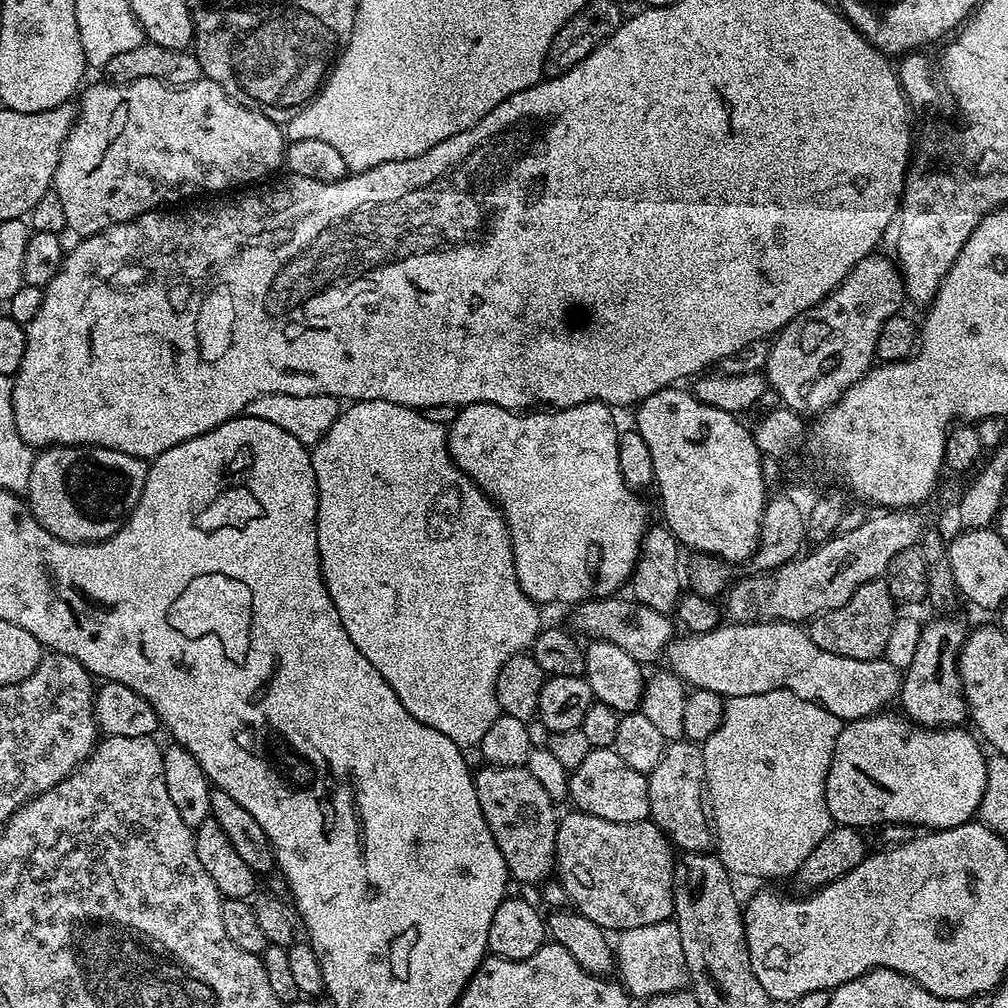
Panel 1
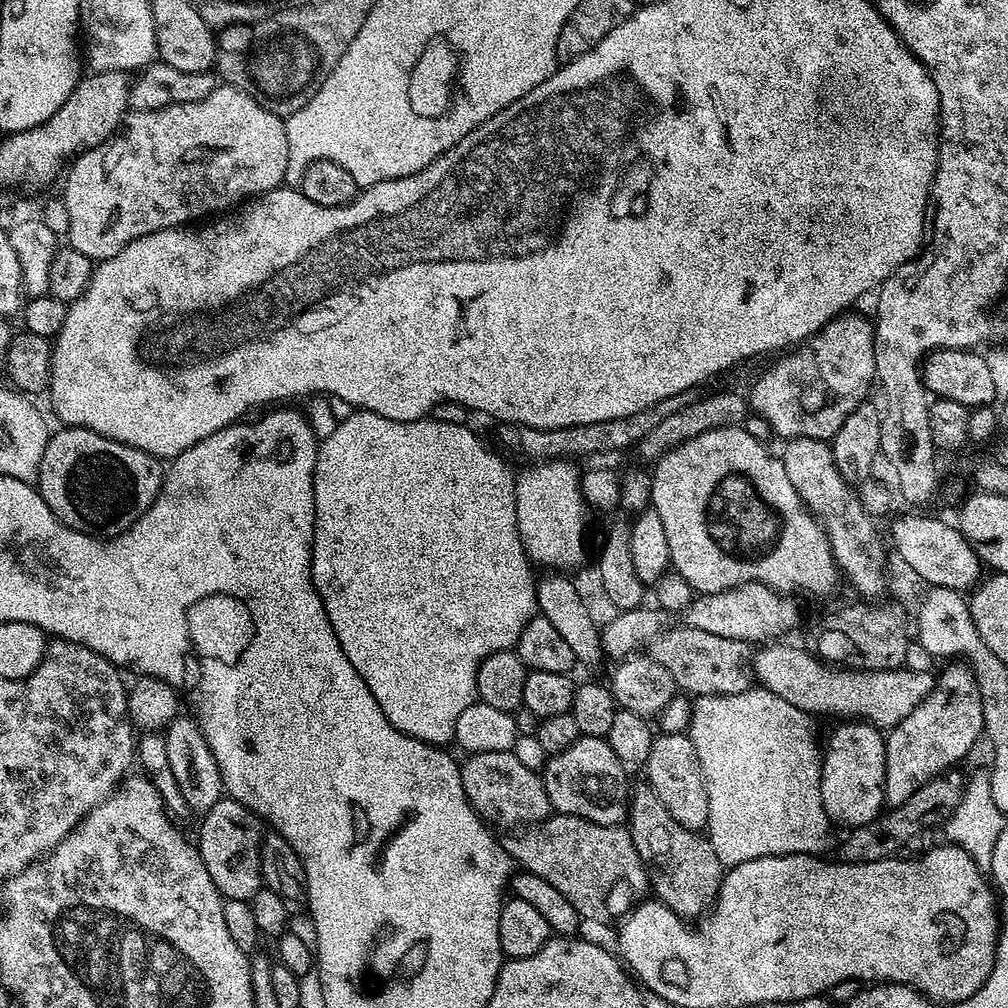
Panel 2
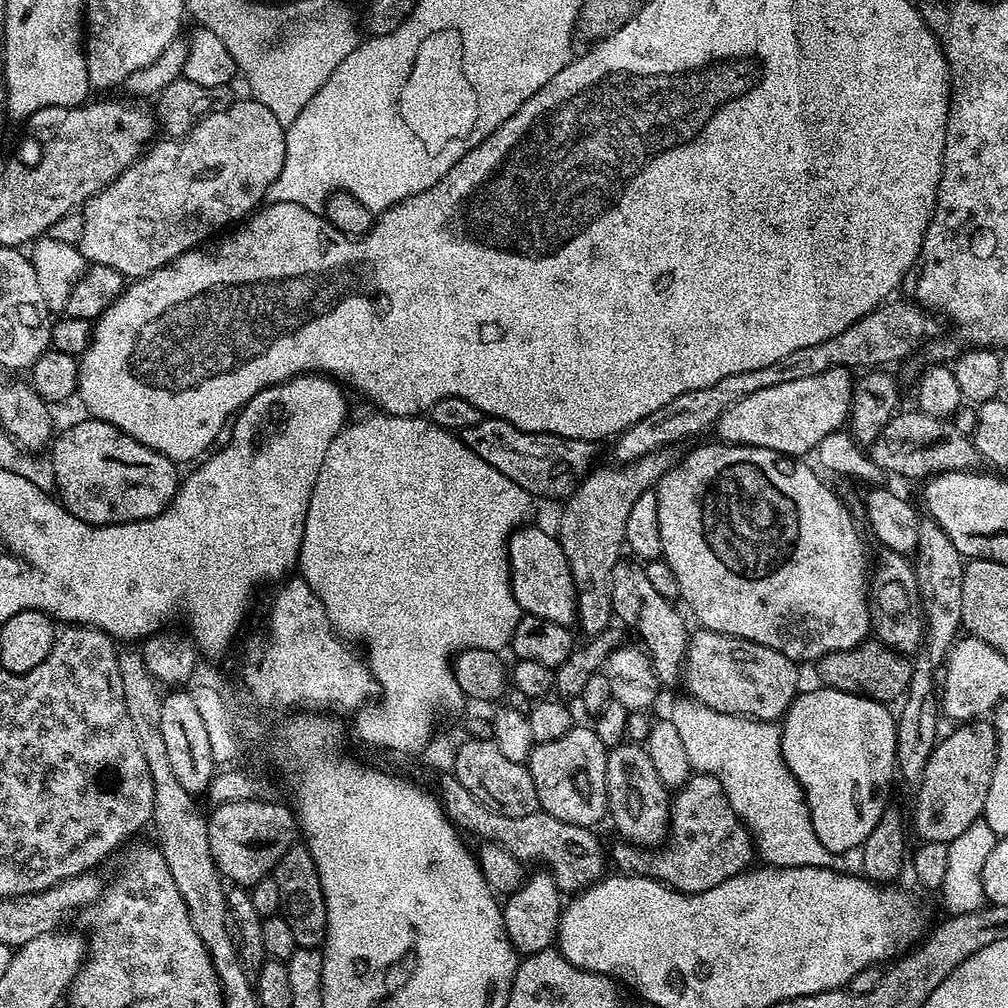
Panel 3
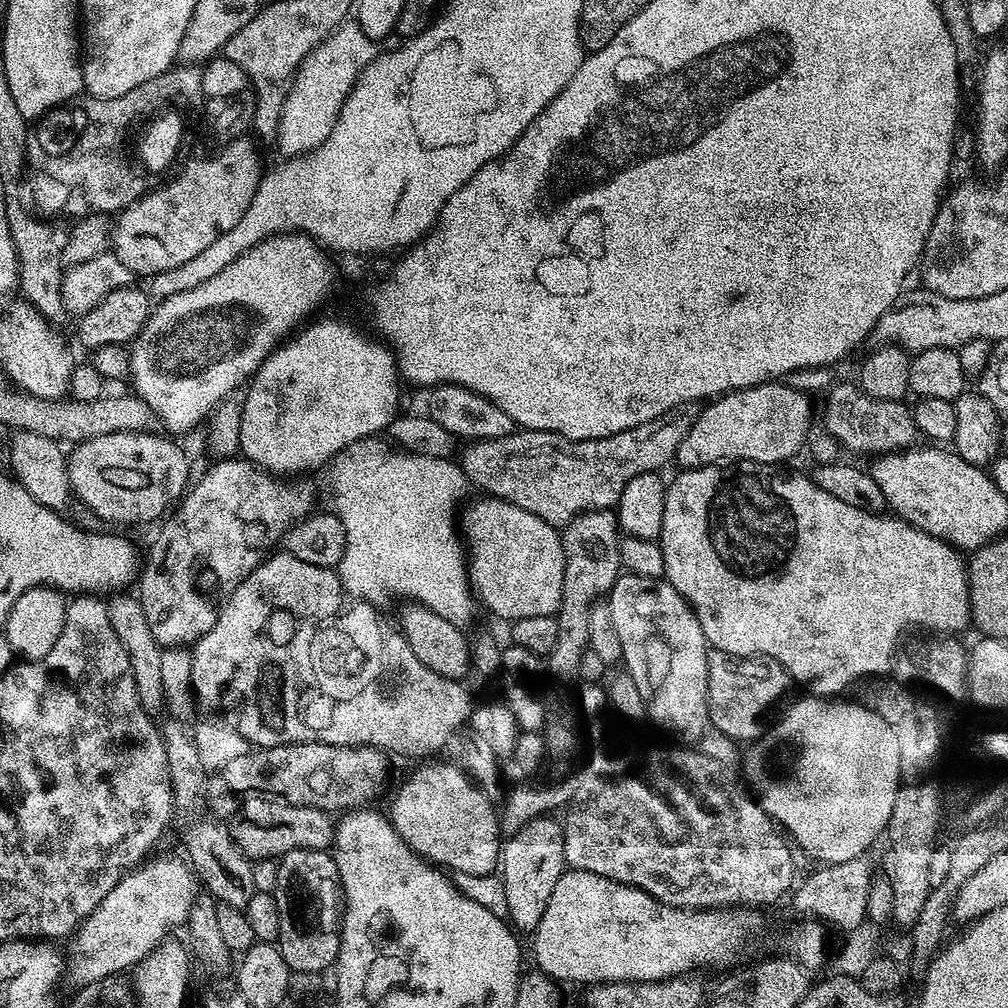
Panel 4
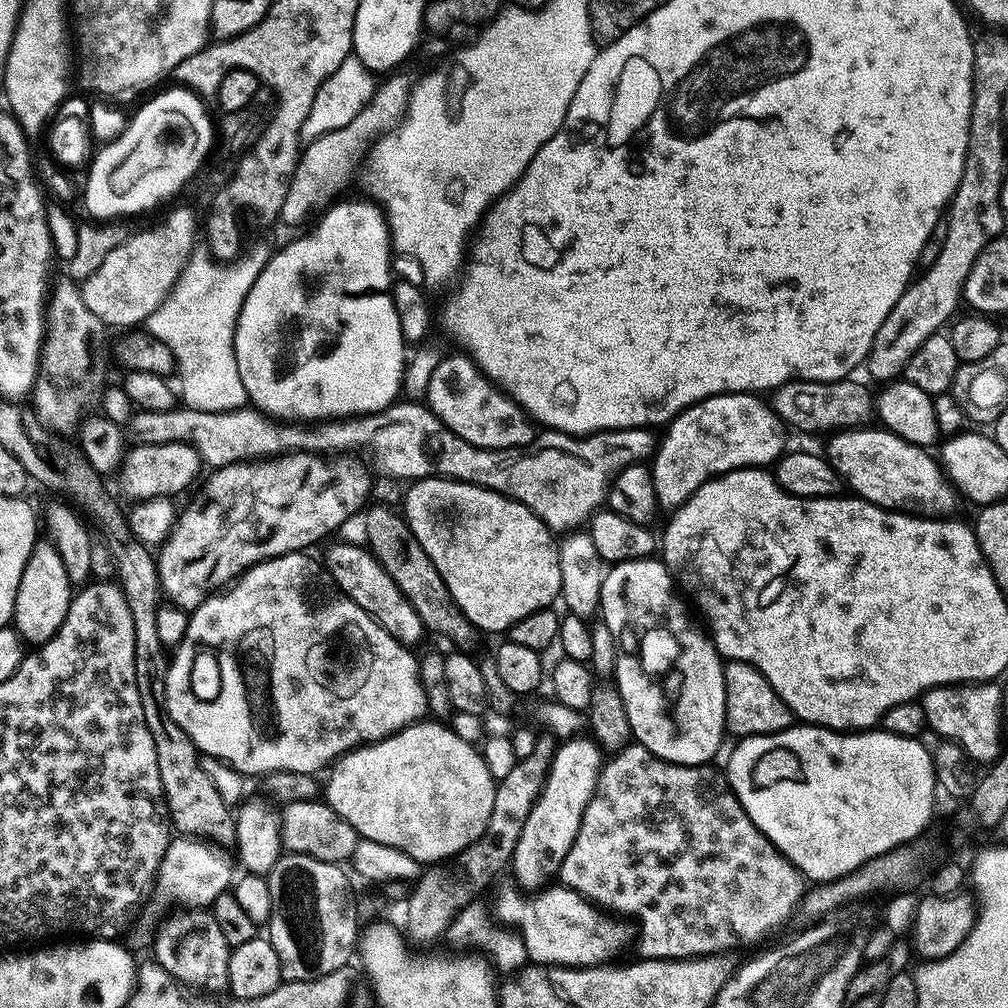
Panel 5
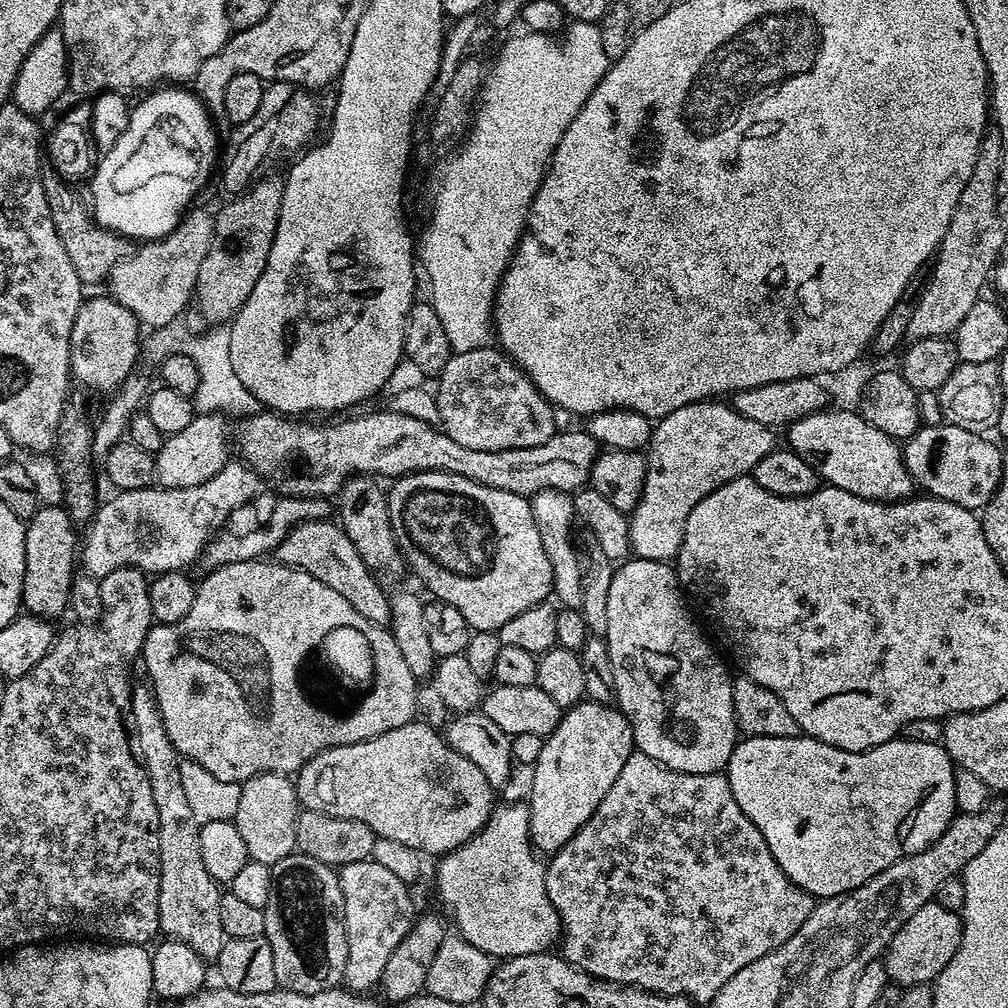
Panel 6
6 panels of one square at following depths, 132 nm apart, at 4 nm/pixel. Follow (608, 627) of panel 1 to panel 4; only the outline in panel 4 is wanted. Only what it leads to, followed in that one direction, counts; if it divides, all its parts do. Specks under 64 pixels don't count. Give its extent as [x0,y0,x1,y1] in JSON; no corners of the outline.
[708,650,794,742]

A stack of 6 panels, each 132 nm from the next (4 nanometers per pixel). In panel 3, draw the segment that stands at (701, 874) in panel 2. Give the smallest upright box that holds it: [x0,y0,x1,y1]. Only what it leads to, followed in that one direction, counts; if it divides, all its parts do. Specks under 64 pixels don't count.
[606,742,670,846]

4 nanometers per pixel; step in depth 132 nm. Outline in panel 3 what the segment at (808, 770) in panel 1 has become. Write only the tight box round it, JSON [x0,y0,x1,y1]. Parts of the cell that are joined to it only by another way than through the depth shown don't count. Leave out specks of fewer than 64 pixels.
[670,694,849,873]

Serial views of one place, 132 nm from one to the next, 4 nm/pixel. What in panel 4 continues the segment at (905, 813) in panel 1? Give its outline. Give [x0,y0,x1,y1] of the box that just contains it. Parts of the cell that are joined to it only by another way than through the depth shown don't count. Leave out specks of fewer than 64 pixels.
[742,694,900,865]

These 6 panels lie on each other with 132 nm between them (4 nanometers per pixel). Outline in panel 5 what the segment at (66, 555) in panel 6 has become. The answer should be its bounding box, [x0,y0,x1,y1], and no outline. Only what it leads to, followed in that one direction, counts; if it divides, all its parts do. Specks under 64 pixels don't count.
[12,542,74,646]

